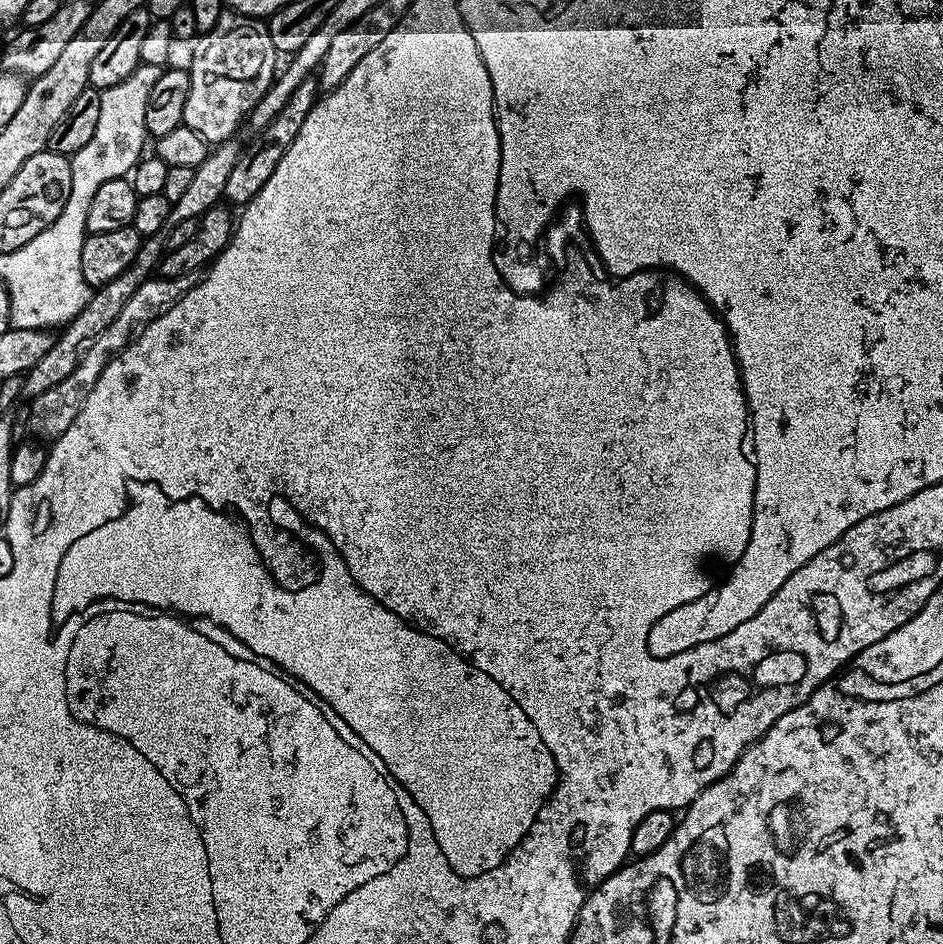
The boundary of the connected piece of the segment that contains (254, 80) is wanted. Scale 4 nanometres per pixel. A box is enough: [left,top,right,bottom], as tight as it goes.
[183,14,278,146]

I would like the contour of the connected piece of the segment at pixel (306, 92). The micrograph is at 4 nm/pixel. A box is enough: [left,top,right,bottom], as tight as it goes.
[224,78,317,205]

